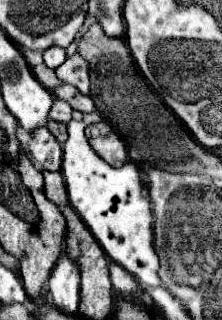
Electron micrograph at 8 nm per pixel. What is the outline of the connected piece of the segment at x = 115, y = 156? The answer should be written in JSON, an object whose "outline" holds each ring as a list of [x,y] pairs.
{"outline":[[[93,123],[85,129],[91,147],[97,151],[99,157],[103,157],[109,165],[121,167],[127,161],[127,149],[125,143],[121,143],[121,137],[111,129],[109,123]]]}

